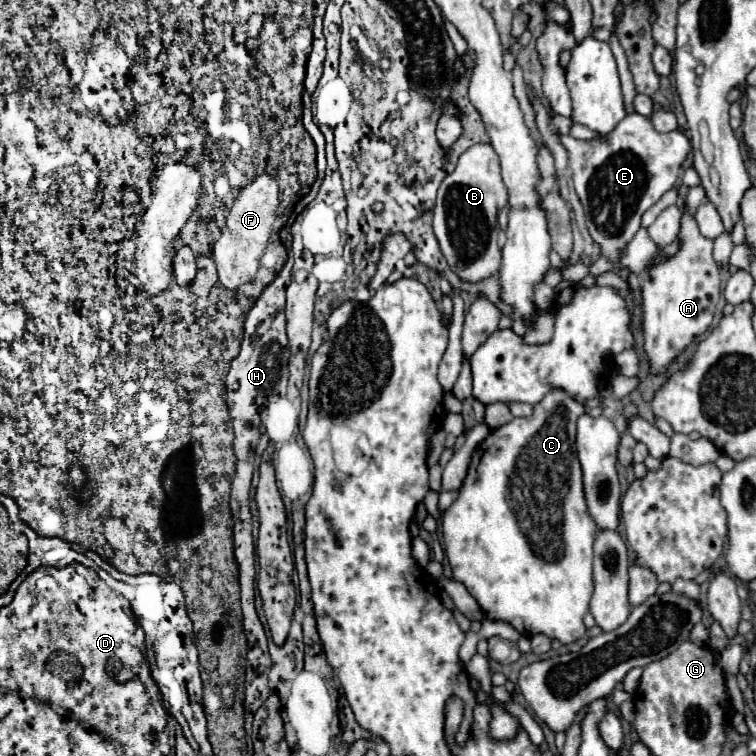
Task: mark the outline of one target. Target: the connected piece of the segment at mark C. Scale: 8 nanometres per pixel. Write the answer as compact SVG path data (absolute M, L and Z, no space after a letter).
M552 390L534 408L538 408L538 410L534 412L532 418L514 418L512 422L492 430L482 440L482 444L474 450L470 468L468 468L468 476L466 476L462 488L460 488L460 496L442 514L442 538L444 538L444 550L446 550L446 556L448 556L450 568L454 572L454 580L466 586L466 590L480 604L486 618L508 622L524 636L546 634L548 638L556 638L562 644L572 644L586 634L584 616L588 612L588 604L590 604L592 588L594 588L594 584L592 584L592 544L594 544L594 538L598 534L596 522L592 520L592 516L588 516L588 504L584 504L582 468L580 468L580 462L578 462L578 456L576 456L576 418L580 414L584 414L584 406L578 404L576 400L572 400L566 392Z

